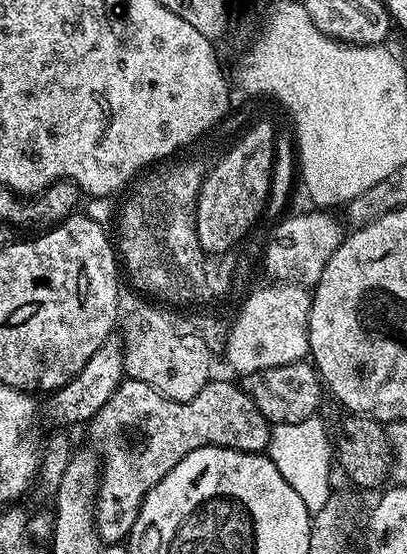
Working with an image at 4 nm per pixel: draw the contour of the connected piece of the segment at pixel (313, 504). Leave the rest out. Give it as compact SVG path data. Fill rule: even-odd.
M313 415L298 424L281 424L270 429L266 455L275 464L279 474L298 493L304 506L312 516L318 514L327 504L333 491L331 468L333 469L333 448L327 428L318 415Z

